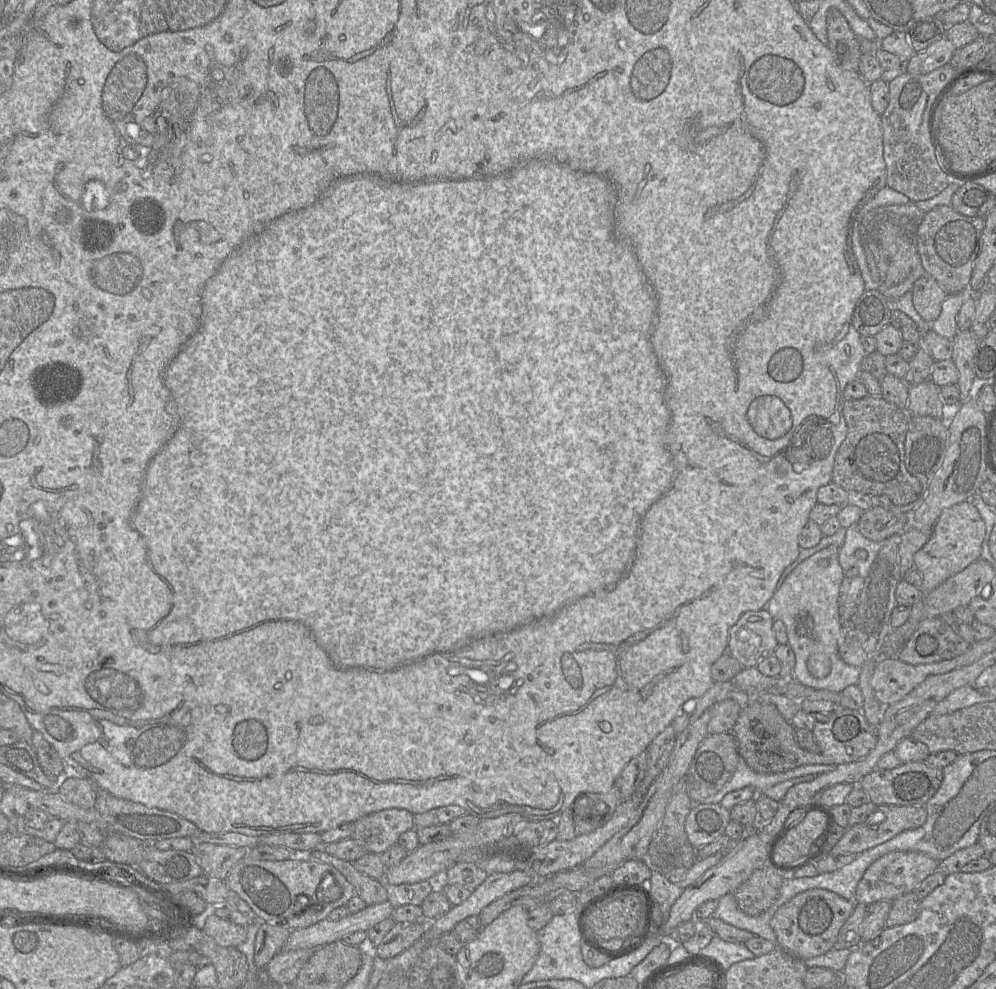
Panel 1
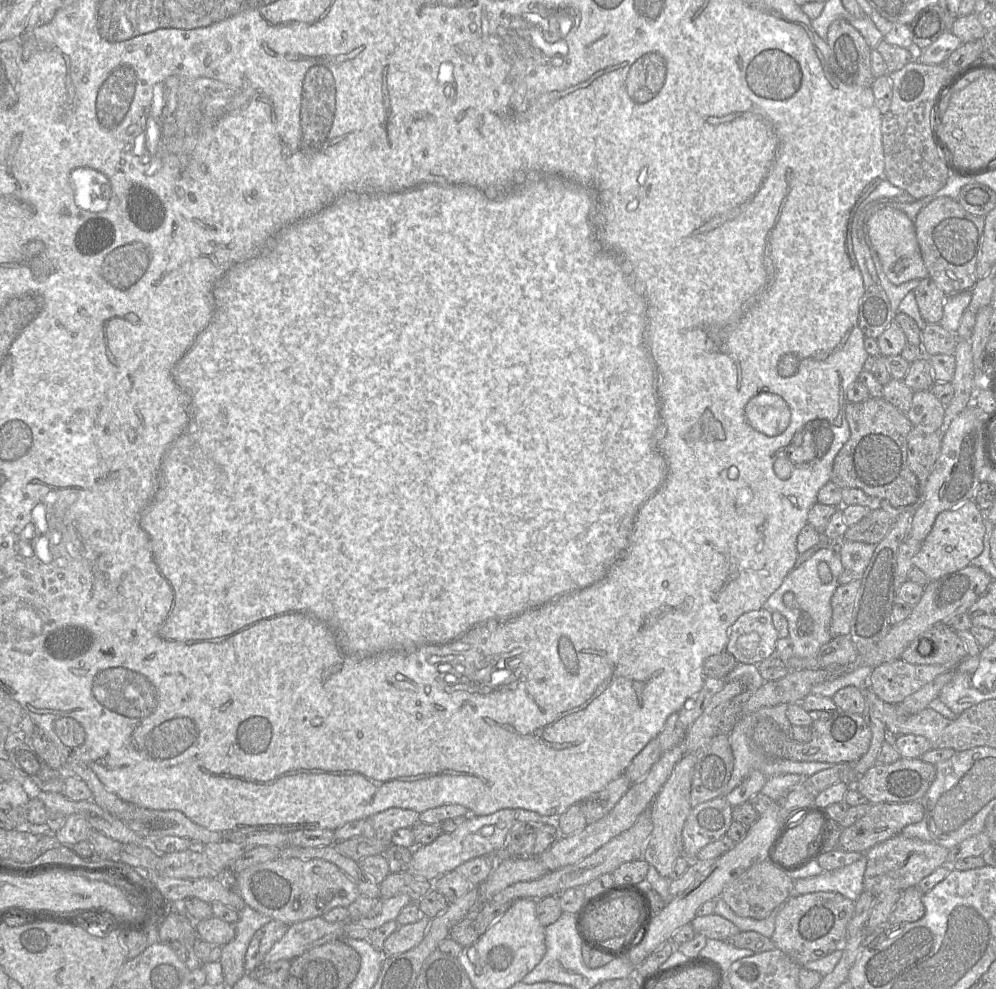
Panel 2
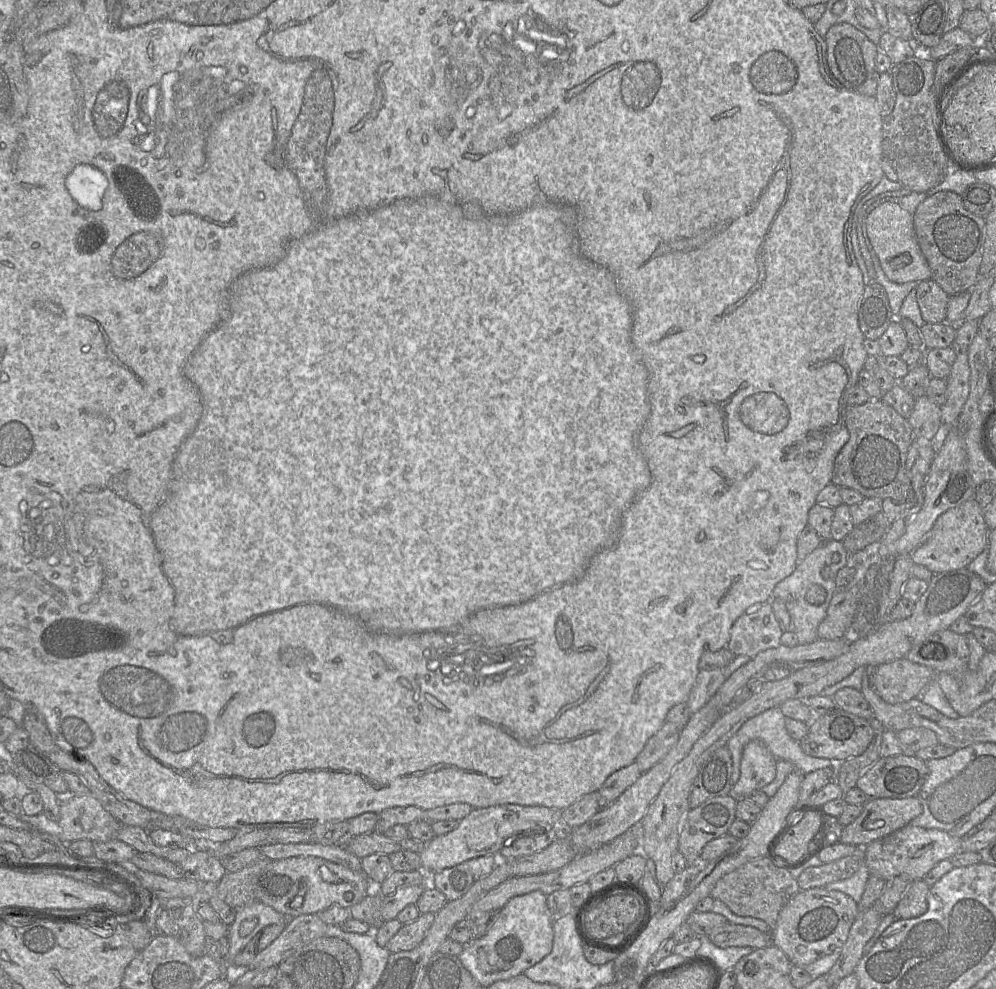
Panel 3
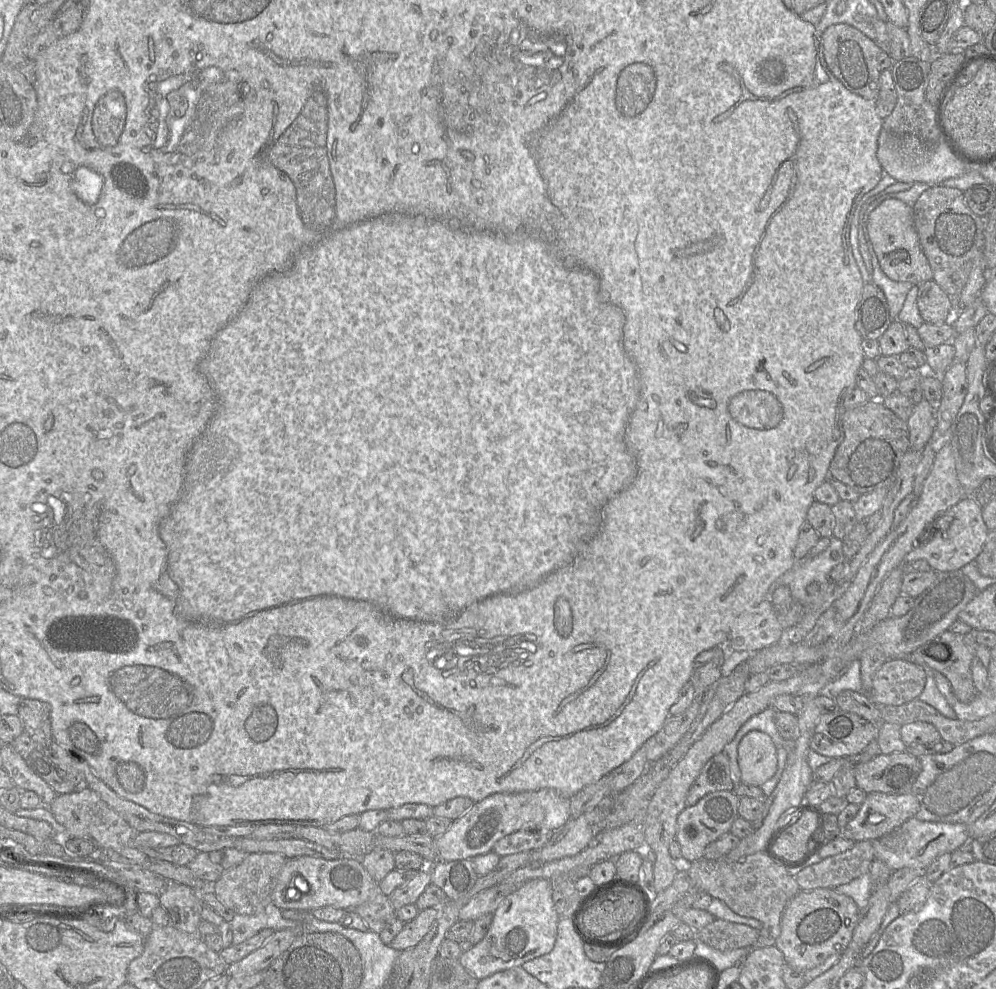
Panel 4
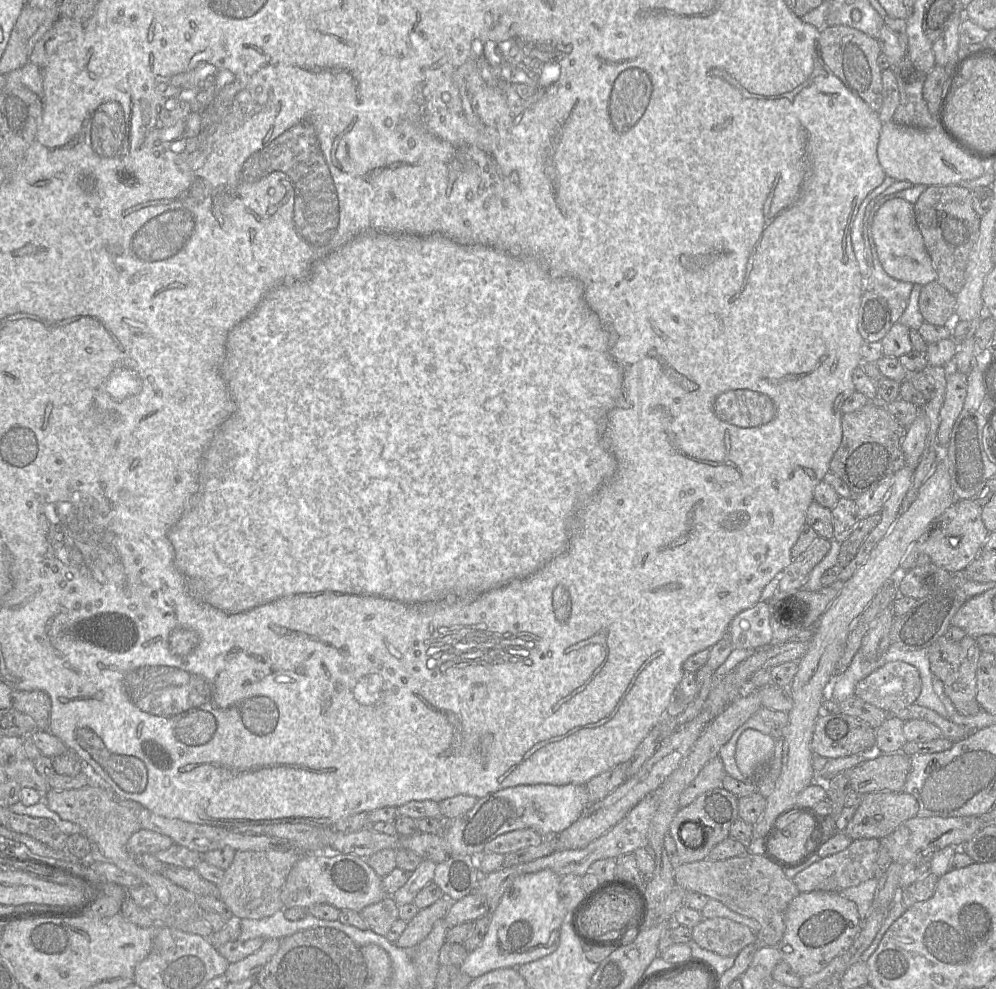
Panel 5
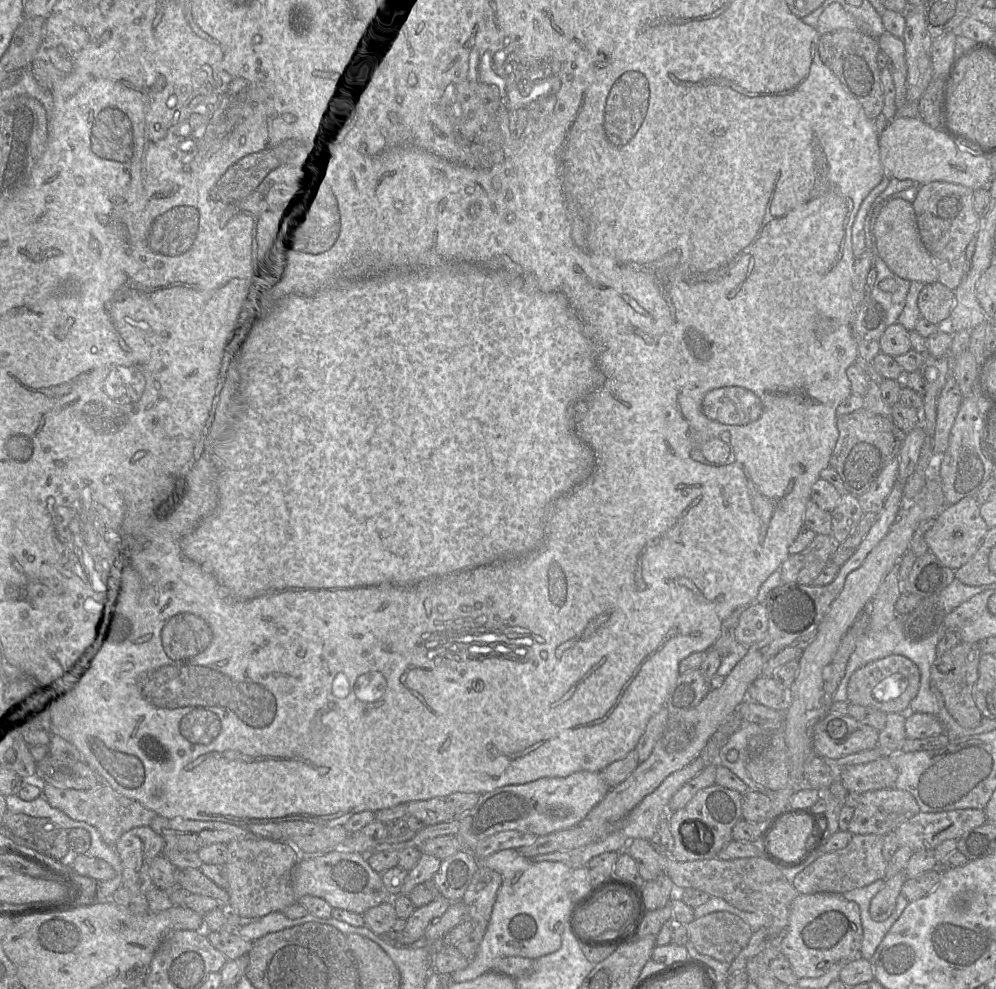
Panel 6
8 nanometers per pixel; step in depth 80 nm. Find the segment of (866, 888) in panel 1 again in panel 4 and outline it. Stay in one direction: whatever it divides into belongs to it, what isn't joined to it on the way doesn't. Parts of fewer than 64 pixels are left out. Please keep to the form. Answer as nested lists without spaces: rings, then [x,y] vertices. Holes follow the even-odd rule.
[[[916,817],[905,821],[891,833],[872,840],[874,858],[885,863],[891,871],[900,868],[914,868],[924,871],[935,859],[945,853],[967,848],[969,825],[962,823],[921,821]]]

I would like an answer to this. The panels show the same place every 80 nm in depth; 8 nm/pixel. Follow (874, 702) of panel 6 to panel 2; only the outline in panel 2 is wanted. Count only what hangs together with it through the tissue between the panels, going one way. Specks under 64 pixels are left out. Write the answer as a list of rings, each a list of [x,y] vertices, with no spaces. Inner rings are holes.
[[[895,659],[873,668],[869,687],[882,701],[898,705],[937,676],[956,666],[910,664]]]

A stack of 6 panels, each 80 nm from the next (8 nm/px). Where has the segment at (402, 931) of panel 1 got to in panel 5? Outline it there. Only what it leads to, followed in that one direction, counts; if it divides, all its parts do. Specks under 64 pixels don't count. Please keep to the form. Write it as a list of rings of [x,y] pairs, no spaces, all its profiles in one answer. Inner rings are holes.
[[[446,898],[437,900],[432,905],[419,909],[409,922],[395,944],[404,949],[414,949],[431,932],[437,921],[444,919],[452,902]]]

